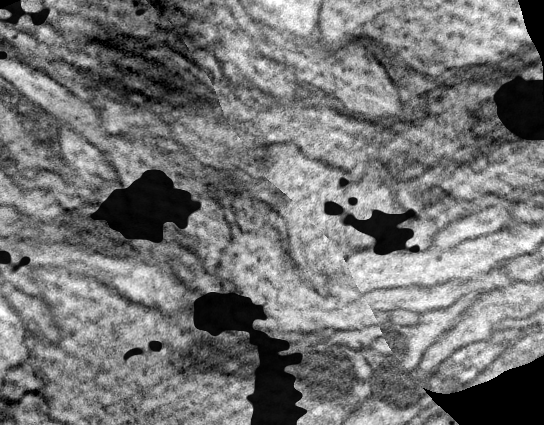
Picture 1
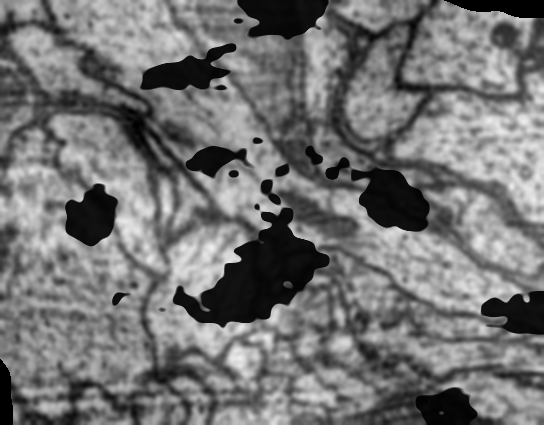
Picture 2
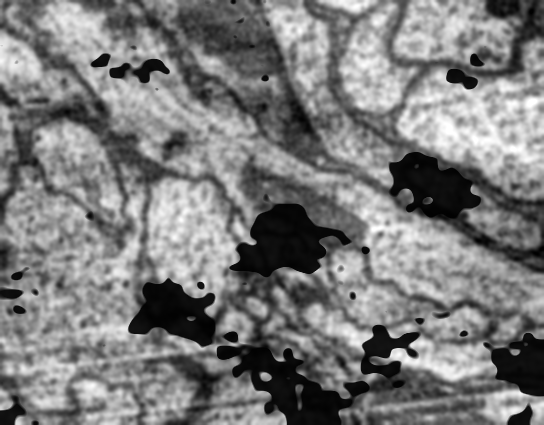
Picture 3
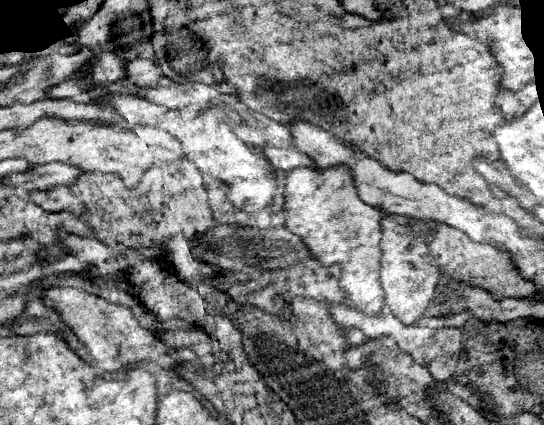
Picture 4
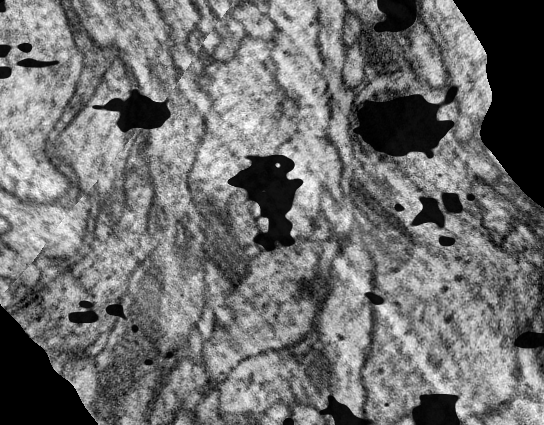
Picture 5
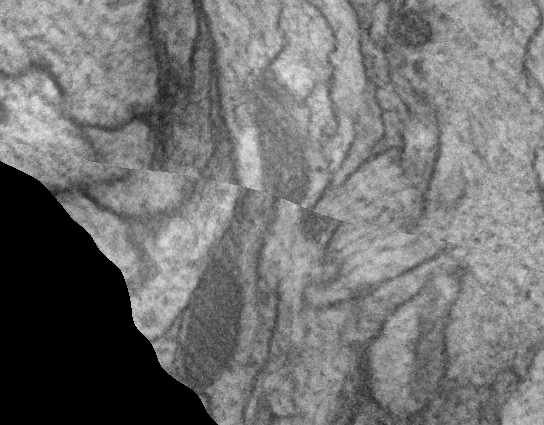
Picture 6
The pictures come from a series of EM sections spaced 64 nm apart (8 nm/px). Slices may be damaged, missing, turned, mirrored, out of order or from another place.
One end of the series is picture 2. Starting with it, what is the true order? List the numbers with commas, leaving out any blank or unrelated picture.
2, 3, 6, 4, 5, 1

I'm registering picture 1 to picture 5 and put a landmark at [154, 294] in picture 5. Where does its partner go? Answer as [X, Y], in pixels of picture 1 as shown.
[209, 111]

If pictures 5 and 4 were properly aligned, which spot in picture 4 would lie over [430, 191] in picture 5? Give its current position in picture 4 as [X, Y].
[283, 29]

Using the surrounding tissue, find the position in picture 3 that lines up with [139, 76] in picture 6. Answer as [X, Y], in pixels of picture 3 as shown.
[433, 134]

